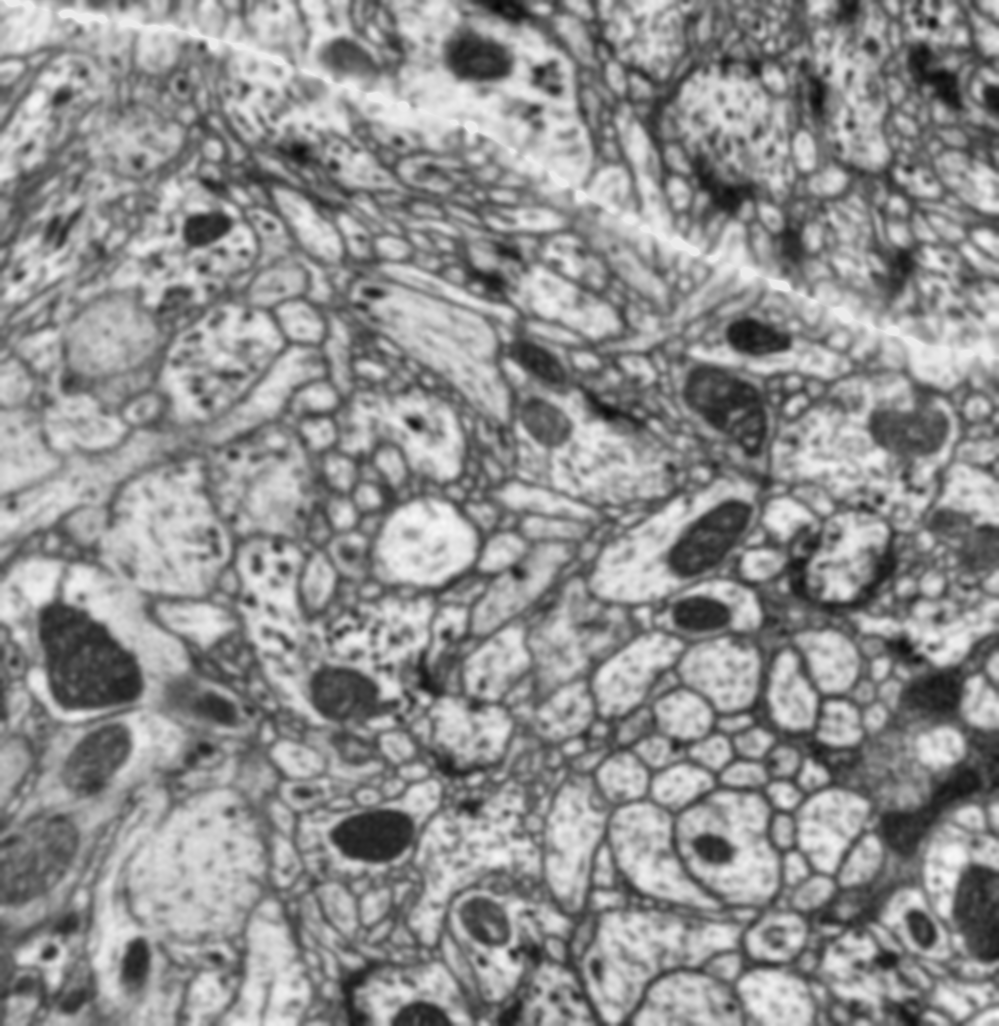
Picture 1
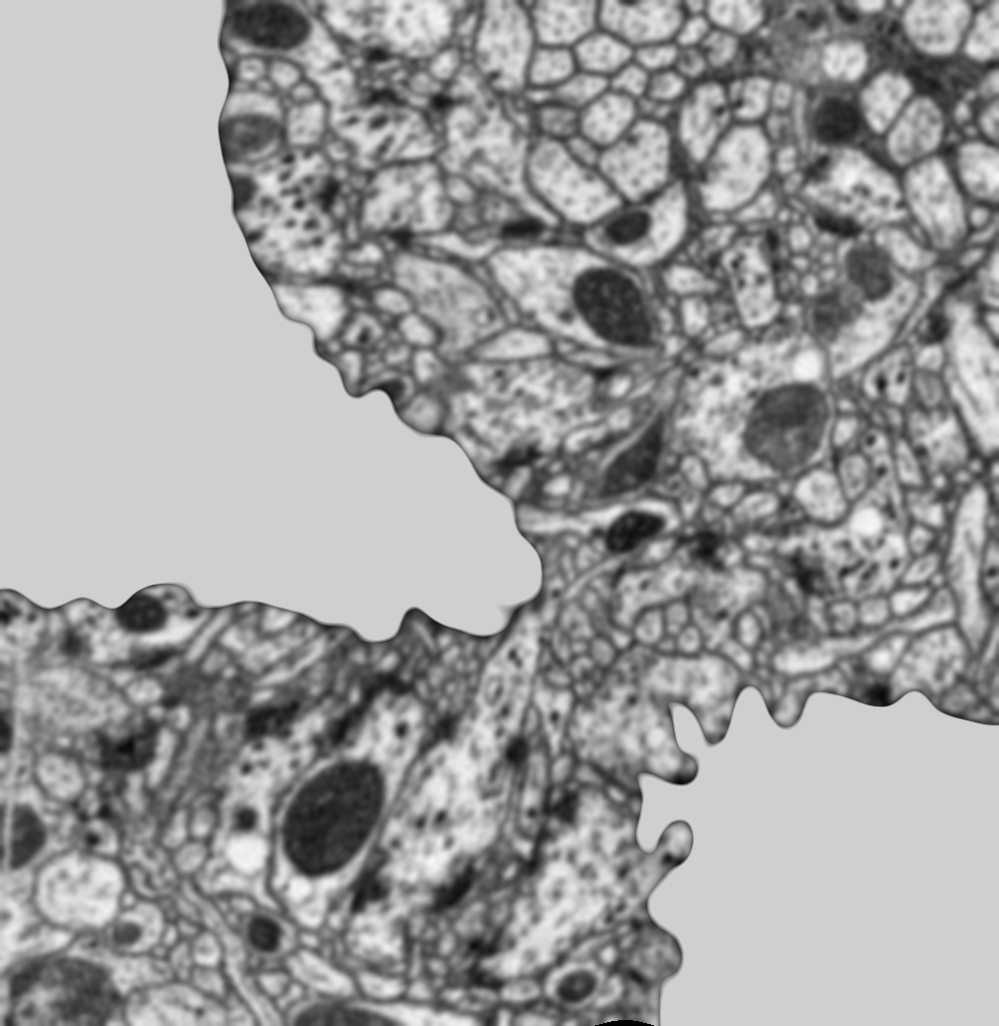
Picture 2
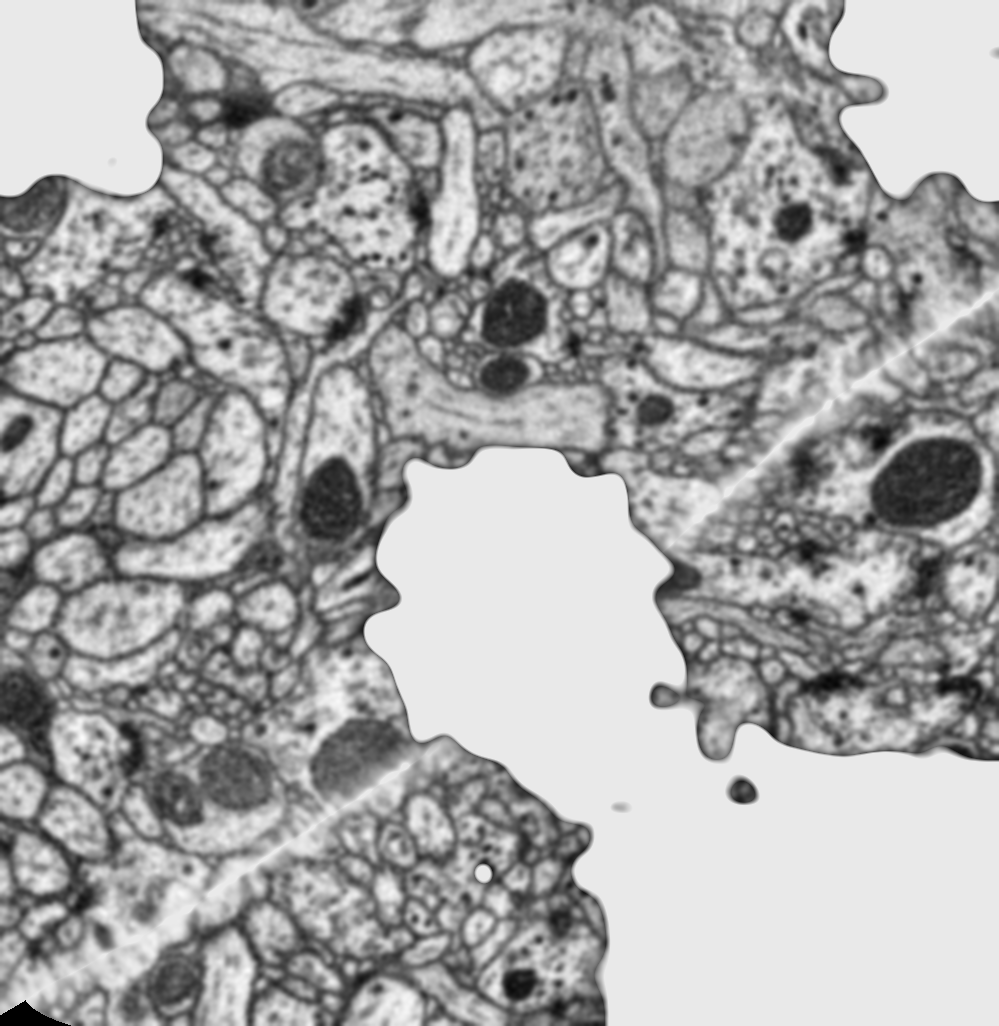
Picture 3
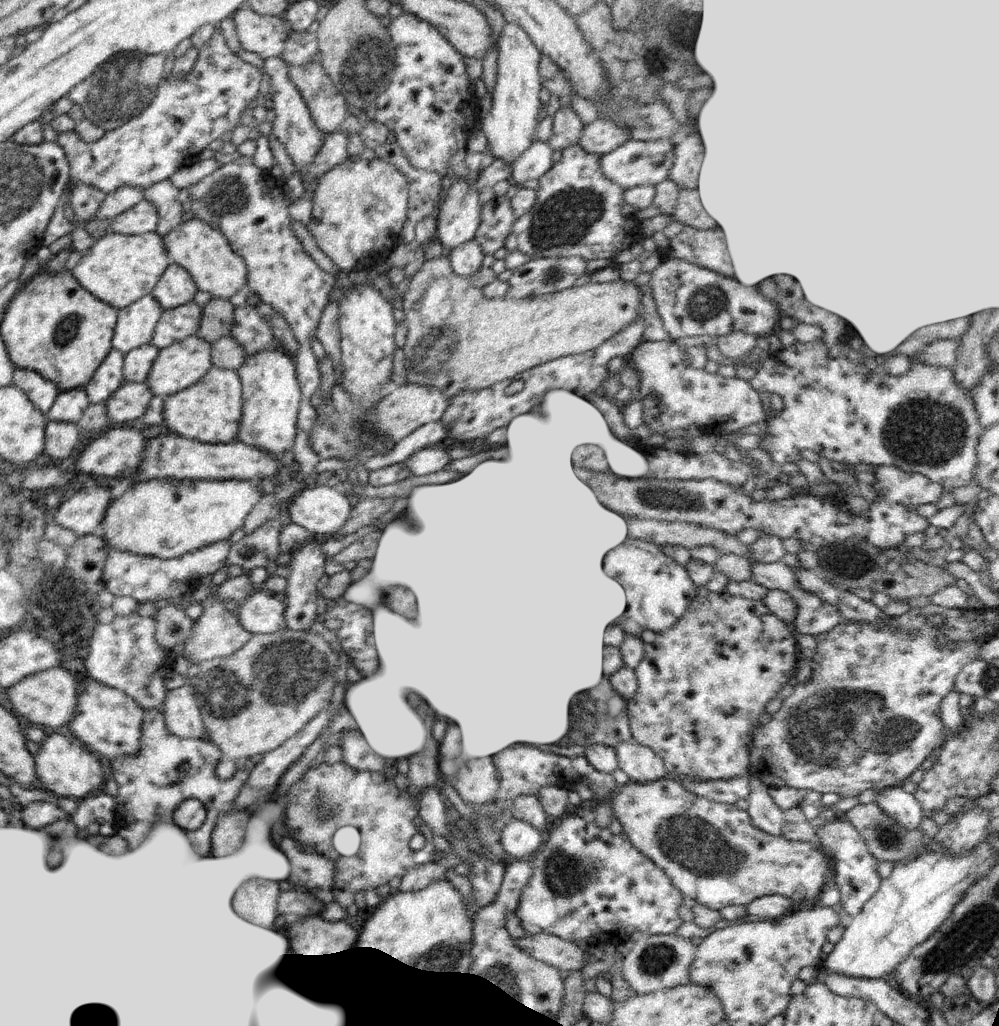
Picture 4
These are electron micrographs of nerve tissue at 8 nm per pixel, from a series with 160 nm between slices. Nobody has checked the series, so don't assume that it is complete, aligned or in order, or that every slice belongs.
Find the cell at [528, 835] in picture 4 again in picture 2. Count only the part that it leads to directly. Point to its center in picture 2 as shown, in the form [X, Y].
[903, 601]

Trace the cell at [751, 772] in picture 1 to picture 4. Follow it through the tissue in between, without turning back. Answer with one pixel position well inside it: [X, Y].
[108, 377]

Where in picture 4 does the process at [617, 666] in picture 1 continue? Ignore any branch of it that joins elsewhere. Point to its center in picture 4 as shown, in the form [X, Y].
[272, 395]

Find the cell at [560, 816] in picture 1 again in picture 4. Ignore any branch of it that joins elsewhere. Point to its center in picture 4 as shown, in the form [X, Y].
[202, 250]

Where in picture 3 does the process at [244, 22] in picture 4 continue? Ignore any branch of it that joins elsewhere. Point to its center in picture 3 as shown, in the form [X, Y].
[193, 156]

